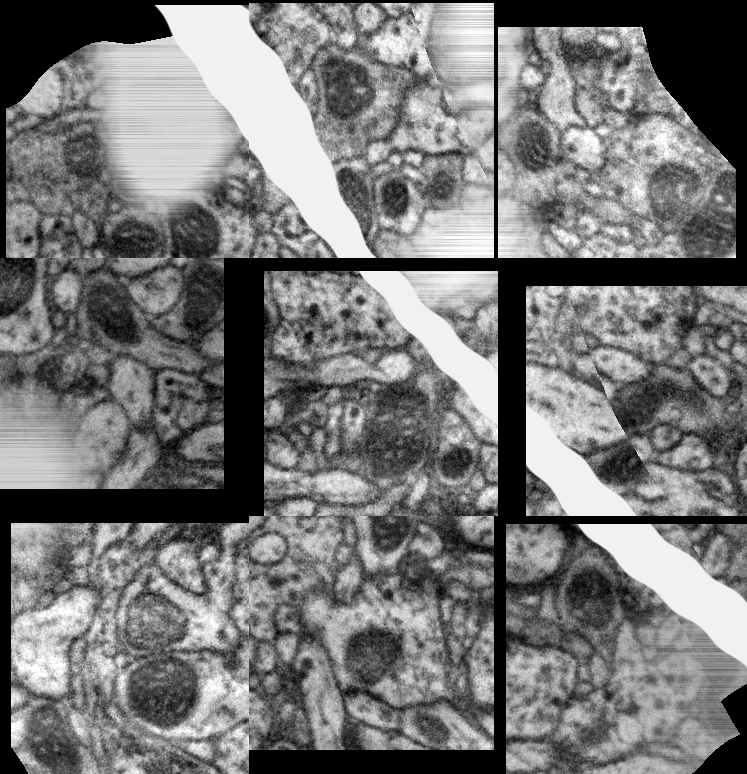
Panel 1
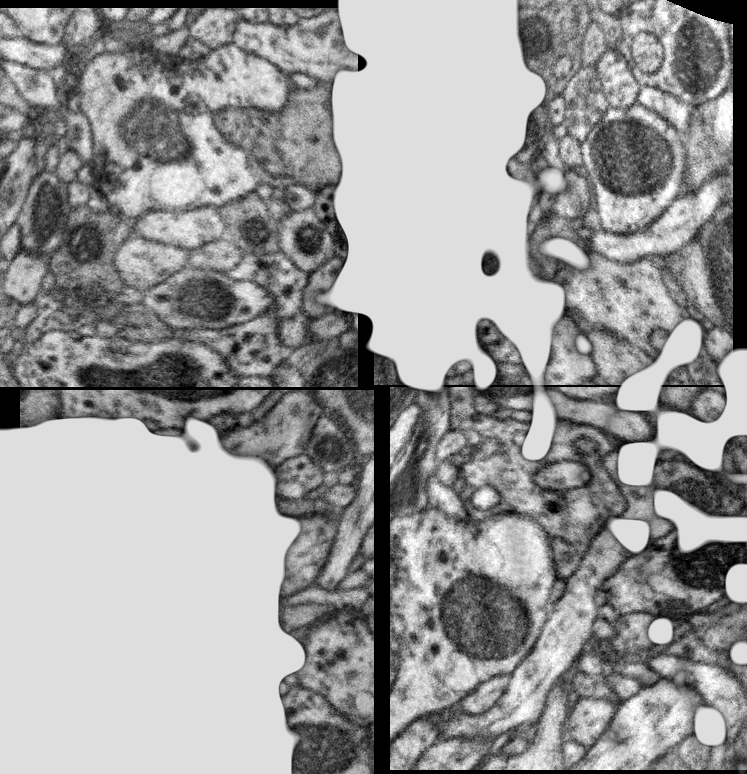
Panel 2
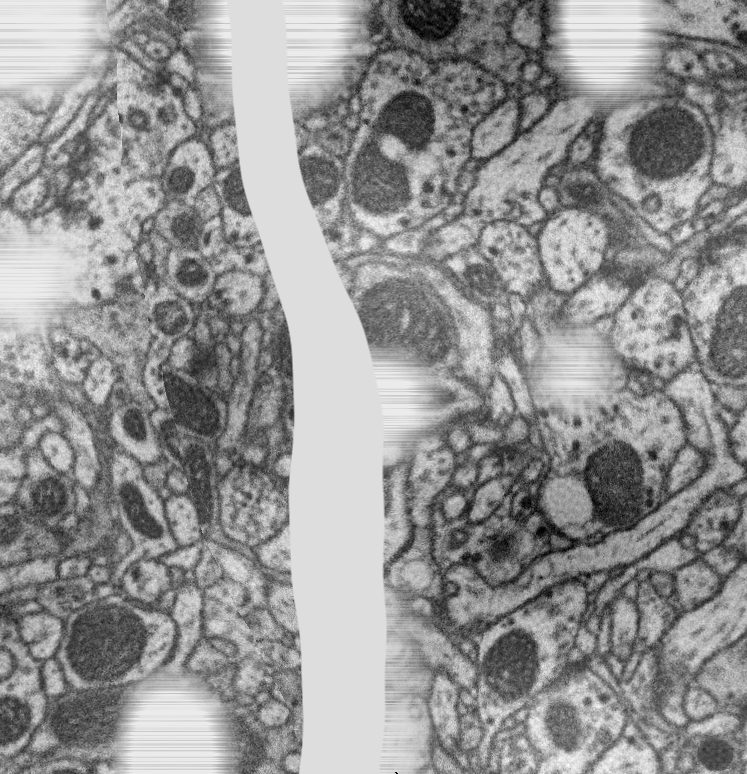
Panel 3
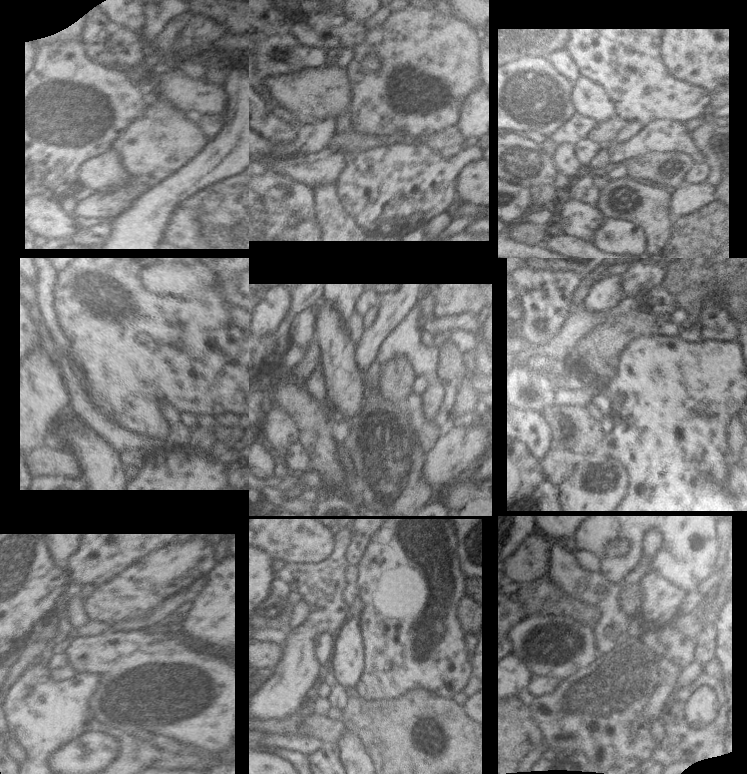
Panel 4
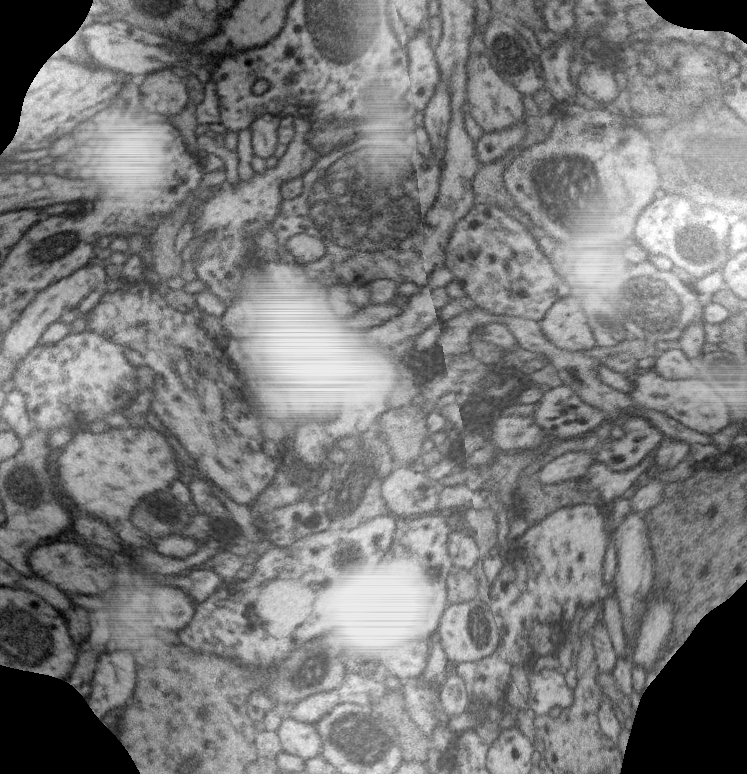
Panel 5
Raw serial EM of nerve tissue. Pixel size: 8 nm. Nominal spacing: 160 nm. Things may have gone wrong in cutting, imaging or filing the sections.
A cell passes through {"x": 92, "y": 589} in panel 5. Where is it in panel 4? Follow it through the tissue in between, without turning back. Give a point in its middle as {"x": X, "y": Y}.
{"x": 320, "y": 584}

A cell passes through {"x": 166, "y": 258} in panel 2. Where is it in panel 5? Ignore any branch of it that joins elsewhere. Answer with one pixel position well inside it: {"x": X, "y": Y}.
{"x": 405, "y": 660}

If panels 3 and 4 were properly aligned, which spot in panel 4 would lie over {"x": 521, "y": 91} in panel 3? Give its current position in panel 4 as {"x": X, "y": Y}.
{"x": 341, "y": 685}

